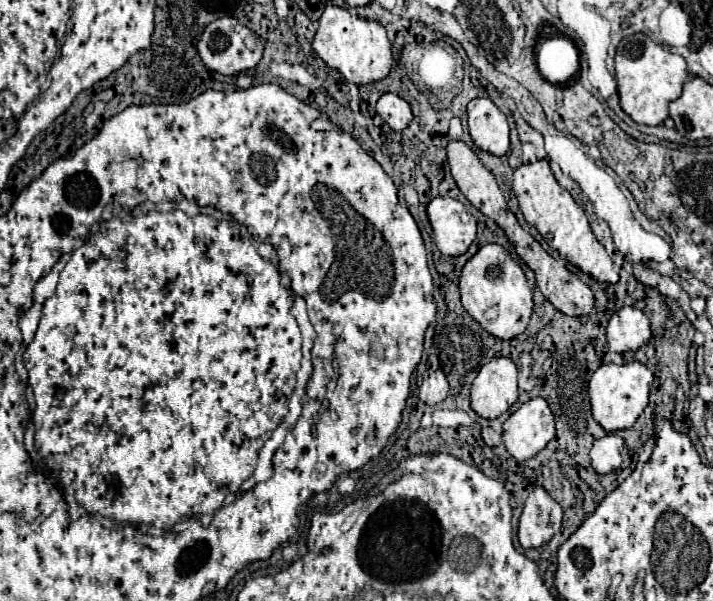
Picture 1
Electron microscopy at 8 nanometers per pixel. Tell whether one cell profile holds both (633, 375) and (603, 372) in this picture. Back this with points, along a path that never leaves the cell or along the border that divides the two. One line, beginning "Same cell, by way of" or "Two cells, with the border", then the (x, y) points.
Same cell, by way of (627, 377)

